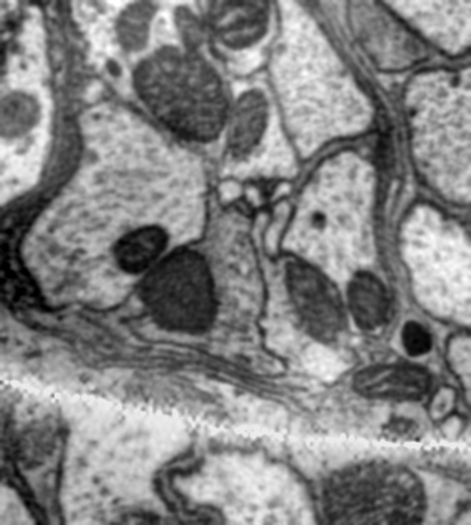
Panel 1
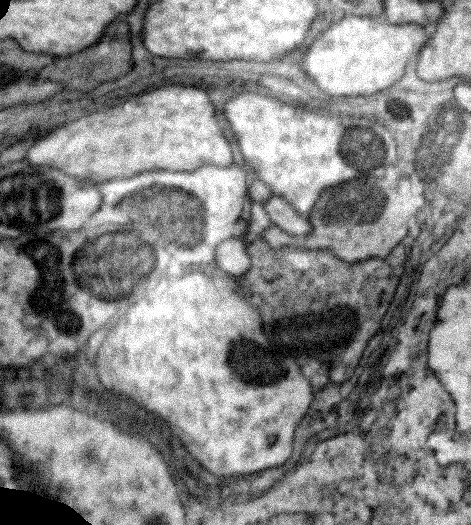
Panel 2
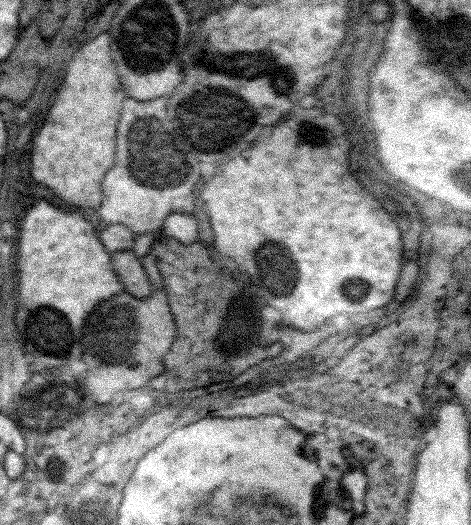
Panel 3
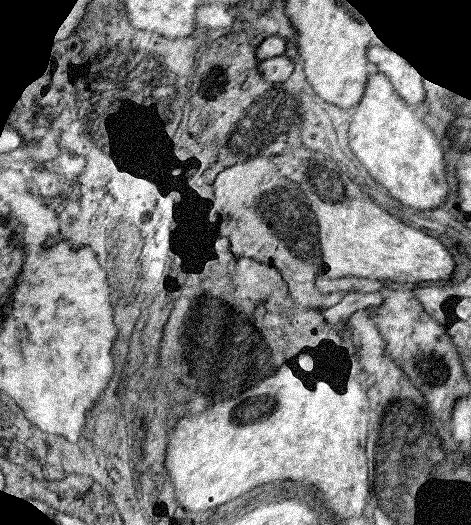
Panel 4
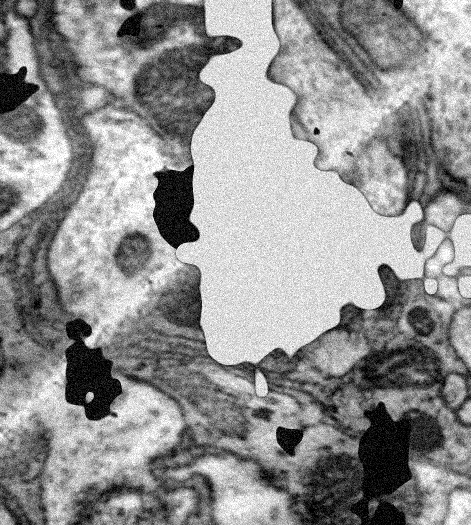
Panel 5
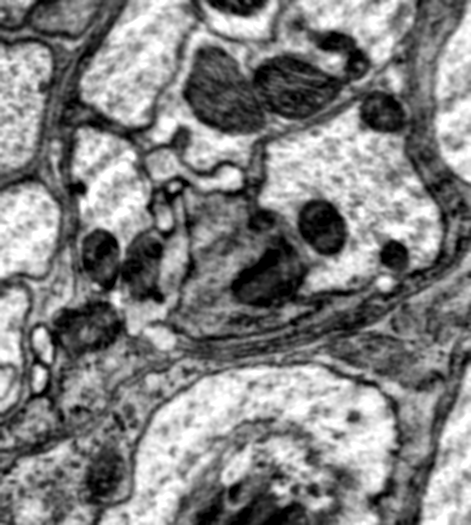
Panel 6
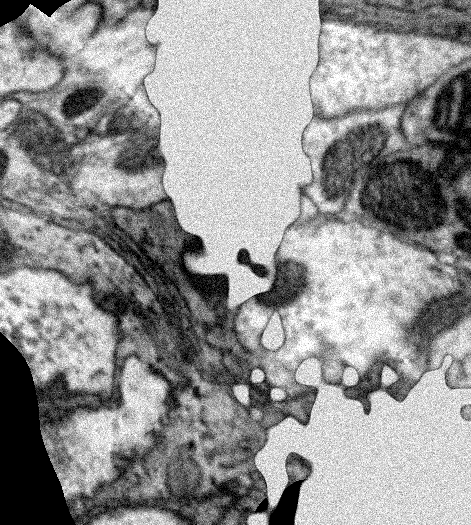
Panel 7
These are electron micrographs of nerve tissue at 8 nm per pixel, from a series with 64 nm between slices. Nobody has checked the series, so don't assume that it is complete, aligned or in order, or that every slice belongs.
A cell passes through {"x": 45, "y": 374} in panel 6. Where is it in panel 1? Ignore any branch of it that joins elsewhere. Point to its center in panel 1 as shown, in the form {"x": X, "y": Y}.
{"x": 455, "y": 425}

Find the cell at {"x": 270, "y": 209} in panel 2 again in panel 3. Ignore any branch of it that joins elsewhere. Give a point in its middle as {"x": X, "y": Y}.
{"x": 128, "y": 266}

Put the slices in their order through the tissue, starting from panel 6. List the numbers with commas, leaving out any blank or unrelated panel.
6, 3, 2, 7, 1, 5, 4

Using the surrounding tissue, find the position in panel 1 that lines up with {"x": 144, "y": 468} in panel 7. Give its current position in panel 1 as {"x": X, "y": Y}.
{"x": 65, "y": 473}

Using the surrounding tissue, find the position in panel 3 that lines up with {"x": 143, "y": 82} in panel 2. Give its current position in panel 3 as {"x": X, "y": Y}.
{"x": 34, "y": 108}

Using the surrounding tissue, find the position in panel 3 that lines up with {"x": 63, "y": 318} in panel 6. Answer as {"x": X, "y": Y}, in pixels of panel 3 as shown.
{"x": 21, "y": 406}

